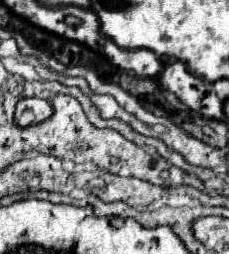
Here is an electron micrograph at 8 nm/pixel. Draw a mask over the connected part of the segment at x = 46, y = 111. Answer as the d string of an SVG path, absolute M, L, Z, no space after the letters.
M24 98L24 100L20 100L18 106L16 106L16 118L20 118L24 110L34 112L34 122L36 122L36 124L48 120L48 118L54 114L52 106L50 106L44 98Z

